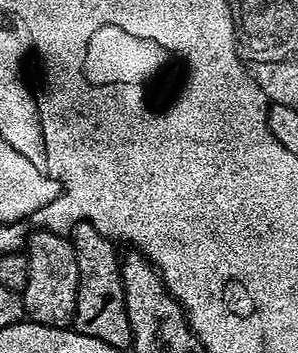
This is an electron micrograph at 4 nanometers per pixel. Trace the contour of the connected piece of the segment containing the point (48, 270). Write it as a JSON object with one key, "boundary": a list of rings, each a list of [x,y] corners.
{"boundary":[[[42,228],[29,235],[23,253],[29,257],[27,284],[20,291],[25,318],[44,326],[68,327],[75,316],[79,292],[79,264],[72,241],[56,229]]]}

